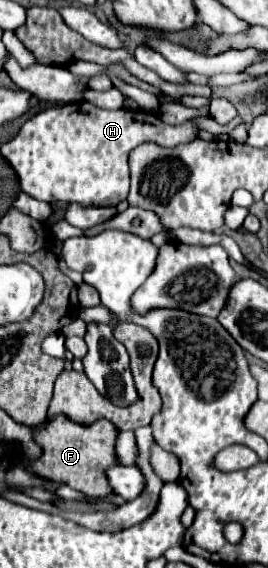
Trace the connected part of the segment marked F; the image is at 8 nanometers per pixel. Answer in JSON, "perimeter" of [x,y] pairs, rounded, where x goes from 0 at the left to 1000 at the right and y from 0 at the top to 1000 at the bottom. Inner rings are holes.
{"perimeter":[[[198,738],[160,759],[138,762],[138,780],[153,780],[160,801],[116,819],[116,826],[131,836],[228,847],[287,864],[325,868],[340,879],[392,879],[414,871],[399,826],[444,815],[429,798],[437,769],[444,759],[414,741],[377,738],[332,752],[287,752],[287,745],[257,745],[257,738]]]}

